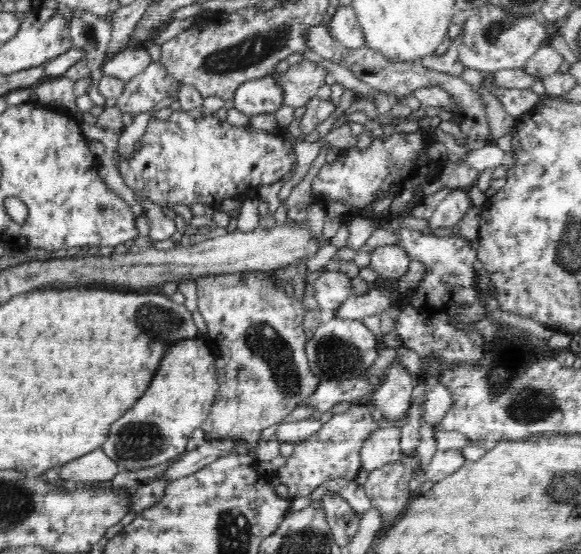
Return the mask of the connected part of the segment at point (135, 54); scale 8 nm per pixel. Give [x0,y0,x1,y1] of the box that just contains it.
[101,47,150,82]

